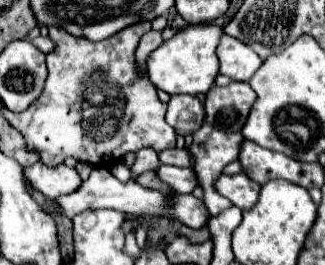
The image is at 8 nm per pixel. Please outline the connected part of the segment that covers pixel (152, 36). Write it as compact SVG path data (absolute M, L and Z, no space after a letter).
M150 30L150 32L146 32L146 34L142 36L140 46L138 46L138 50L136 50L136 60L138 60L138 66L142 66L142 70L144 70L144 64L146 64L148 54L150 54L152 50L156 50L162 42L164 42L164 38L162 38L162 32L158 32L158 30Z

